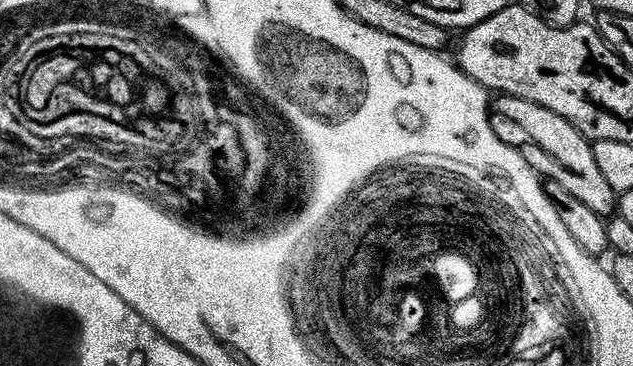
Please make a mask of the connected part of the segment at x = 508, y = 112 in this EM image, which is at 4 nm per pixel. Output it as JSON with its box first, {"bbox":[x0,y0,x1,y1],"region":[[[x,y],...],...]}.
{"bbox":[489,94,617,218],"region":[[[502,94],[494,99],[495,105],[490,105],[489,115],[493,134],[497,134],[501,142],[516,148],[536,174],[565,186],[565,190],[574,194],[584,206],[589,206],[589,210],[604,218],[616,211],[617,193],[609,182],[605,182],[597,167],[591,149],[592,141],[579,133],[568,120],[561,118],[561,114],[553,114],[553,110],[537,102]]]}

